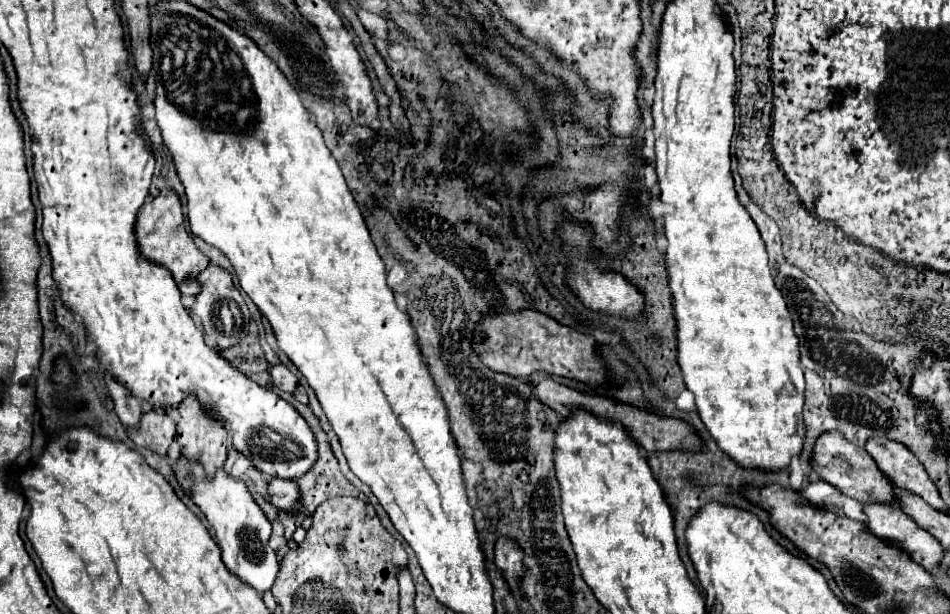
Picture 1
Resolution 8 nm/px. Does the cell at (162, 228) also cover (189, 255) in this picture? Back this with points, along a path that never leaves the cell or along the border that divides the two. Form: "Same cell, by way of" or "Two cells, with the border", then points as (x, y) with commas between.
Same cell, by way of (173, 242), (178, 252)

